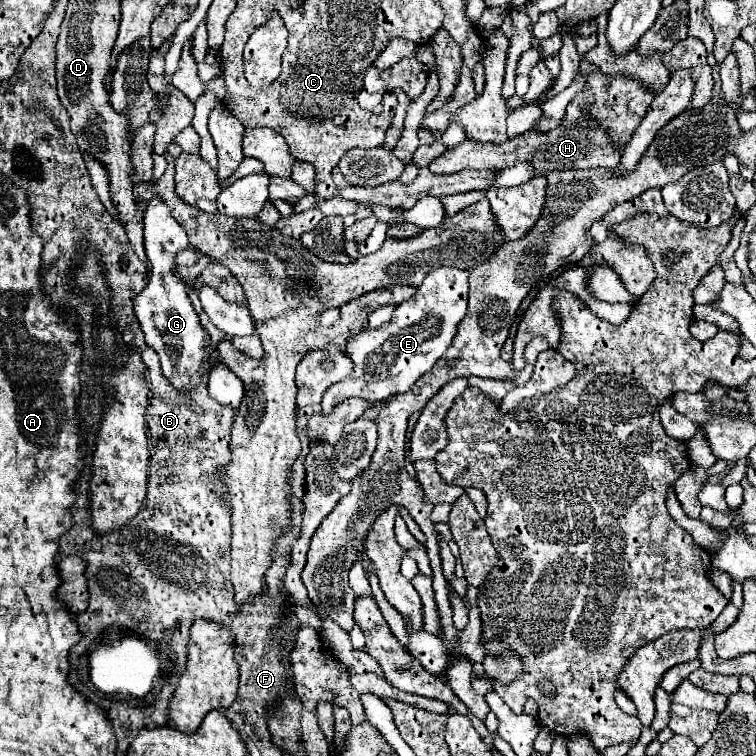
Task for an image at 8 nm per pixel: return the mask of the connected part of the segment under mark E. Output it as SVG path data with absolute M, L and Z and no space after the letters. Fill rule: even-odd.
M437 267L437 269L429 271L429 275L423 279L415 297L411 297L395 307L391 321L383 323L379 329L361 331L353 339L349 339L347 353L351 355L355 369L347 379L343 379L341 383L335 383L331 389L325 391L323 403L321 403L323 415L327 417L331 413L331 409L347 397L361 397L367 401L383 401L389 395L409 391L413 387L413 383L421 375L425 375L437 363L437 359L447 351L447 347L451 345L451 341L457 333L457 325L461 323L463 315L467 313L467 289L469 289L469 285L467 285L465 271L461 271L457 267Z

